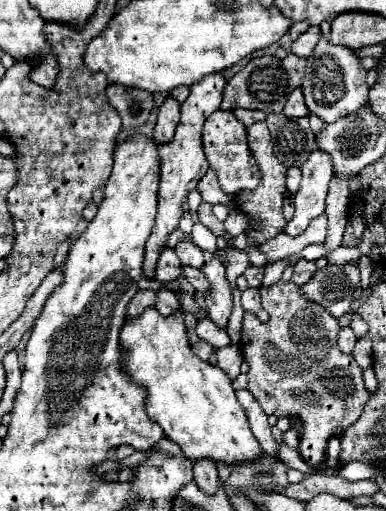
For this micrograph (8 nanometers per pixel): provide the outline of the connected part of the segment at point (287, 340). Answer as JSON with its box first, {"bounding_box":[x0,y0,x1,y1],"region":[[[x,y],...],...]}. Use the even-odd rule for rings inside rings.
{"bounding_box":[240,281,370,467],"region":[[[278,281],[269,287],[260,287],[261,302],[268,313],[268,321],[260,321],[254,313],[244,313],[242,321],[242,337],[240,349],[244,359],[248,361],[248,391],[256,397],[262,411],[266,415],[278,417],[298,417],[302,423],[300,429],[300,455],[310,467],[318,467],[324,463],[324,453],[328,439],[340,431],[356,423],[364,403],[370,393],[362,381],[362,369],[354,361],[352,355],[344,355],[336,343],[340,325],[338,321],[324,311],[324,307],[306,301],[298,295],[298,287],[294,283]]]}

